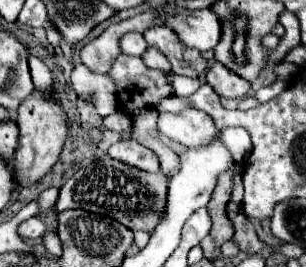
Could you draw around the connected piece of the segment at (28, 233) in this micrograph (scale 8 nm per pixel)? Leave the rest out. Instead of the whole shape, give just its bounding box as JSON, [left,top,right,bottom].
[18,217,44,239]

